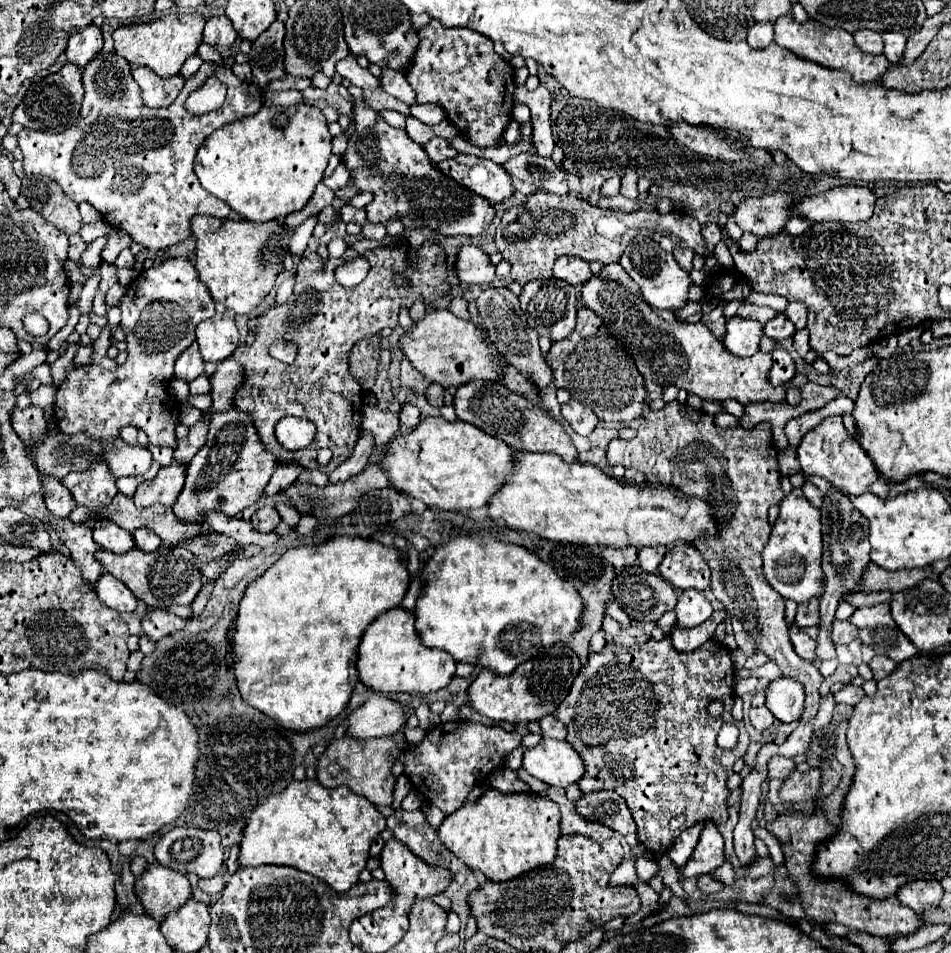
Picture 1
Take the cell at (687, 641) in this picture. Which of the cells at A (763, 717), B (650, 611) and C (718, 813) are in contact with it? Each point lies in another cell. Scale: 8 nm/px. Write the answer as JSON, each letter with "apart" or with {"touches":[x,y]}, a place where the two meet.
{"A":"apart","B":"apart","C":{"touches":[687,651]}}

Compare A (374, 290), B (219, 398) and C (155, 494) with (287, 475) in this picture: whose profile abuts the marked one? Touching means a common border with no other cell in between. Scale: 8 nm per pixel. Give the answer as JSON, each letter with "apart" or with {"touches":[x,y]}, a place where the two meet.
{"A":{"touches":[292,463]},"B":"apart","C":"apart"}

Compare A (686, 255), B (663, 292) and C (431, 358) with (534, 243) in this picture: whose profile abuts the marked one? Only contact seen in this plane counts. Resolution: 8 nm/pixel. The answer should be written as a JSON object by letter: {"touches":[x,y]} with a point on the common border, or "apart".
{"A":{"touches":[688,246]},"B":{"touches":[626,246]},"C":"apart"}

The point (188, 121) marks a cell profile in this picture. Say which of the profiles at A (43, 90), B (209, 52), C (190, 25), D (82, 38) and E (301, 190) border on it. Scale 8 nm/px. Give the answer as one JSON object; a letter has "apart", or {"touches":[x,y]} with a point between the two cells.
{"A":{"touches":[73,123]},"B":{"touches":[213,61]},"C":{"touches":[124,58]},"D":{"touches":[91,58]},"E":{"touches":[198,150]}}

